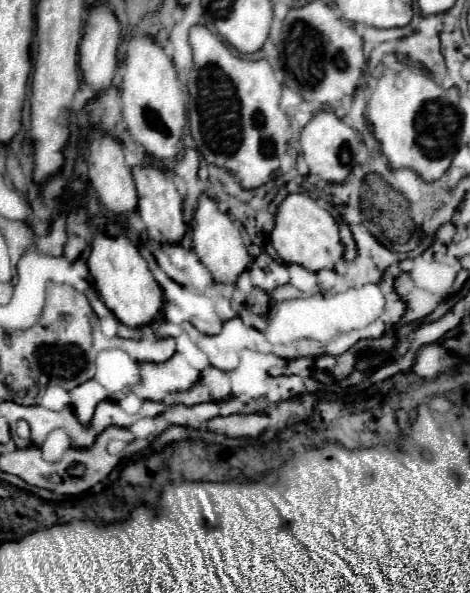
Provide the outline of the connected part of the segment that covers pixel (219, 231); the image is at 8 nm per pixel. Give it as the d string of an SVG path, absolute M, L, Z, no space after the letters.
M207 194L199 196L199 204L193 216L191 230L193 230L193 250L197 252L199 260L207 266L207 270L213 274L213 278L225 284L235 282L237 276L247 268L251 258L247 254L239 228L233 224L233 220L225 212L217 208L217 202L209 198Z

